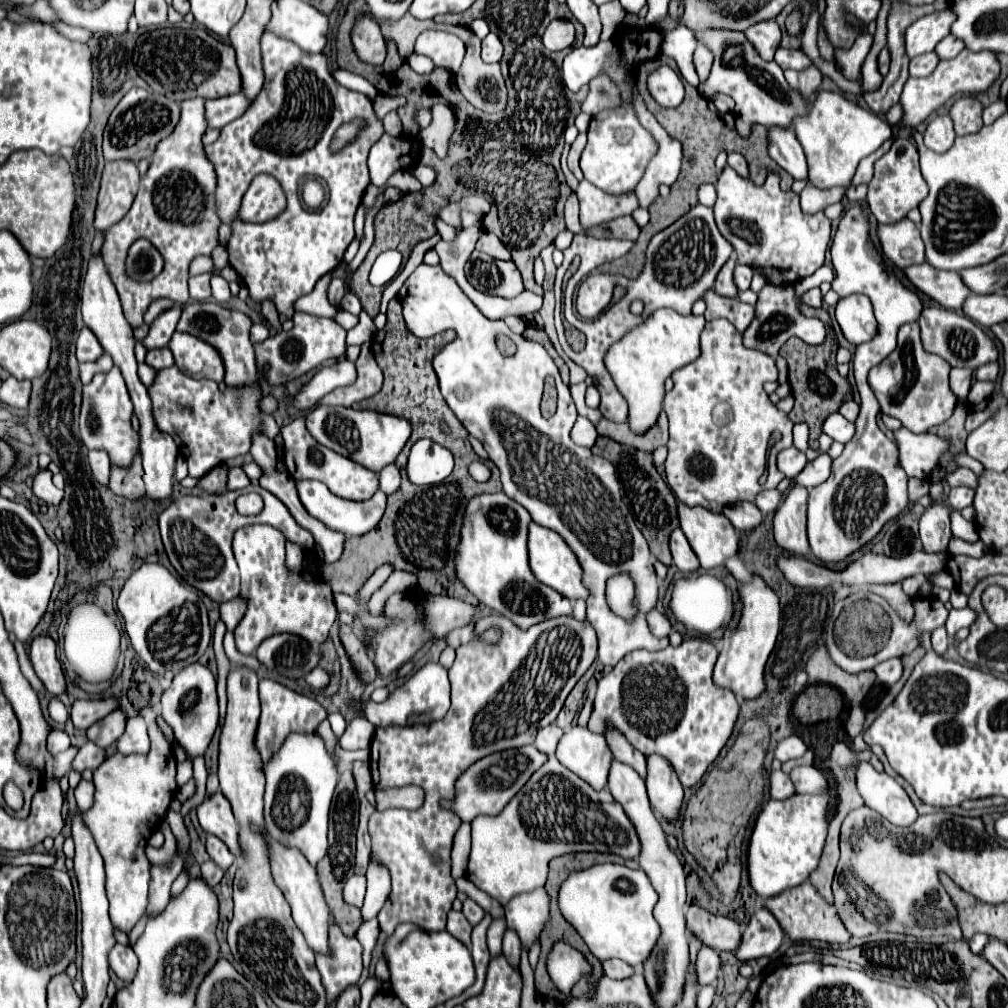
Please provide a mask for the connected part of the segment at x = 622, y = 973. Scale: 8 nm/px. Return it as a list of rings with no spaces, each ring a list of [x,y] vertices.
[[[606,959],[606,961],[602,961],[602,969],[608,977],[614,977],[614,979],[626,979],[634,973],[634,967],[630,967],[622,959]]]

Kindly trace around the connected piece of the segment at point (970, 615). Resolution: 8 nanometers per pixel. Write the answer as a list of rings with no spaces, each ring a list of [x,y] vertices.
[[[970,607],[964,609],[952,609],[948,619],[946,619],[946,629],[948,635],[952,637],[960,627],[970,627],[976,621],[976,611],[972,611]]]

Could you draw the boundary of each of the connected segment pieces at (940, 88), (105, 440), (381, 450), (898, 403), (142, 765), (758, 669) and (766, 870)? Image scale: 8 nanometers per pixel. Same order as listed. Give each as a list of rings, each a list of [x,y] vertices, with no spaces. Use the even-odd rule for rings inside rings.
[[[962,49],[954,59],[950,61],[940,61],[938,67],[922,79],[908,79],[904,85],[904,91],[900,95],[900,105],[902,105],[902,119],[898,127],[904,129],[916,129],[922,121],[926,121],[934,111],[938,111],[948,99],[956,95],[976,95],[982,91],[988,91],[990,85],[998,79],[1000,75],[1000,63],[996,59],[994,51],[970,51]]]
[[[112,367],[108,373],[102,375],[102,381],[90,381],[82,387],[82,409],[80,409],[80,437],[88,449],[102,449],[108,453],[110,463],[128,469],[138,455],[140,449],[140,435],[132,429],[132,415],[134,405],[130,401],[128,389],[120,375],[118,367]]]
[[[316,407],[308,413],[306,427],[320,445],[360,463],[374,473],[380,473],[382,467],[396,461],[412,433],[410,421],[404,417],[378,411],[354,411],[350,407]]]
[[[906,323],[898,333],[898,347],[894,353],[870,371],[870,381],[874,385],[874,395],[880,401],[882,413],[892,415],[902,421],[914,433],[924,433],[940,423],[944,423],[956,407],[956,397],[948,385],[950,365],[942,357],[926,353],[920,343],[918,323]]]
[[[142,707],[140,715],[144,717],[148,725],[150,735],[150,751],[148,755],[123,755],[109,749],[106,761],[94,769],[94,787],[96,787],[96,801],[82,815],[82,821],[90,835],[94,837],[94,843],[104,857],[106,865],[106,893],[110,901],[110,919],[112,925],[128,933],[138,917],[142,917],[142,911],[146,911],[146,893],[150,883],[150,861],[144,855],[144,847],[148,843],[150,831],[158,829],[170,801],[176,795],[176,759],[172,753],[170,743],[166,741],[166,735],[160,731],[156,723],[156,709],[154,707]]]
[[[752,575],[750,583],[738,587],[738,597],[742,603],[740,621],[736,629],[724,631],[724,645],[714,667],[714,681],[744,699],[756,699],[764,691],[764,665],[780,631],[780,607],[776,593],[758,575]]]
[[[792,795],[784,801],[770,799],[762,803],[762,809],[756,817],[750,843],[748,843],[748,881],[758,897],[774,897],[784,889],[800,885],[818,867],[826,831],[828,831],[826,813],[828,813],[828,795]],[[802,817],[814,817],[814,821],[806,823],[802,821]]]

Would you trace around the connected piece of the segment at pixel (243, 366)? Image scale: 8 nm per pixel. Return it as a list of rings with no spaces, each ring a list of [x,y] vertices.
[[[190,299],[182,309],[182,317],[178,321],[176,331],[190,333],[190,335],[206,341],[208,345],[212,345],[220,353],[222,363],[224,363],[224,373],[226,373],[224,383],[226,385],[244,385],[246,381],[258,379],[254,347],[252,347],[250,337],[248,337],[250,327],[252,327],[252,321],[240,311],[224,309],[224,307],[220,307],[218,303],[212,303],[212,301]]]

